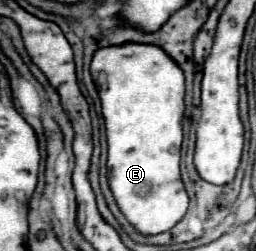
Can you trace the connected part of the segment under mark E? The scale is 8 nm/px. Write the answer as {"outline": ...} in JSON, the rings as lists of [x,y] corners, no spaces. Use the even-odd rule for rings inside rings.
{"outline":[[[138,43],[98,49],[90,71],[102,103],[108,139],[108,183],[116,205],[138,233],[164,233],[188,209],[188,195],[180,181],[184,73],[160,47]]]}

